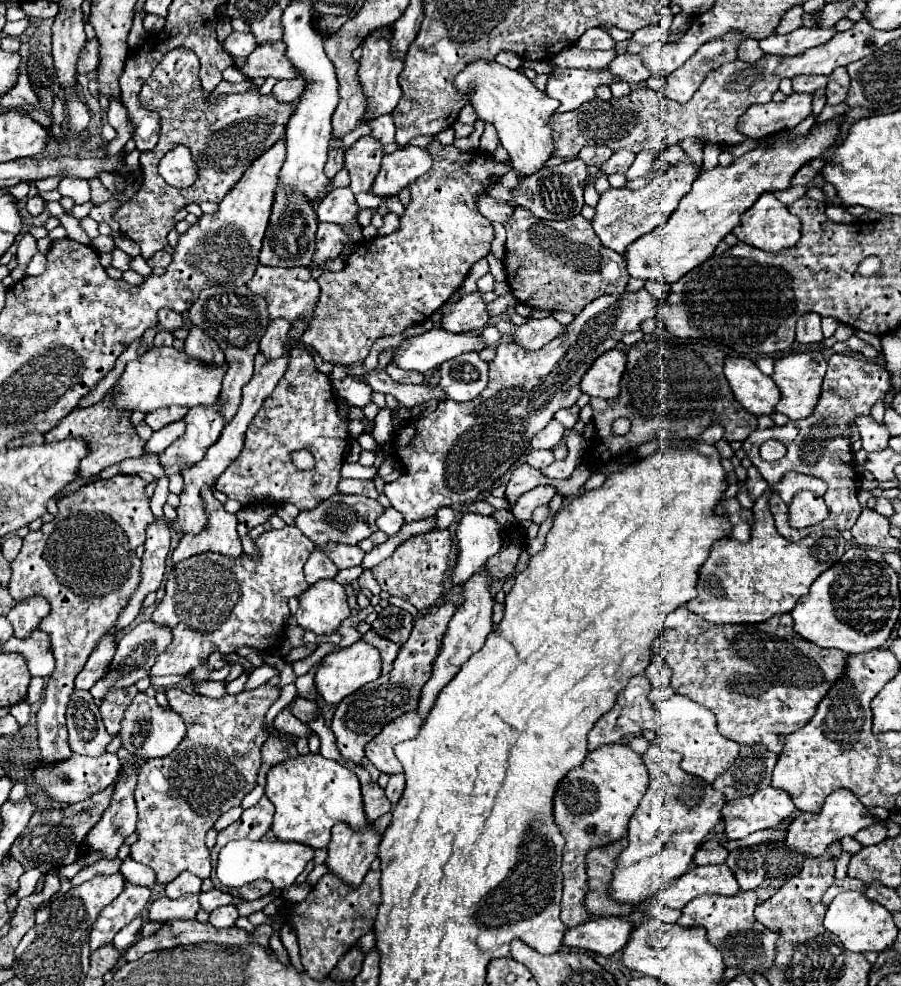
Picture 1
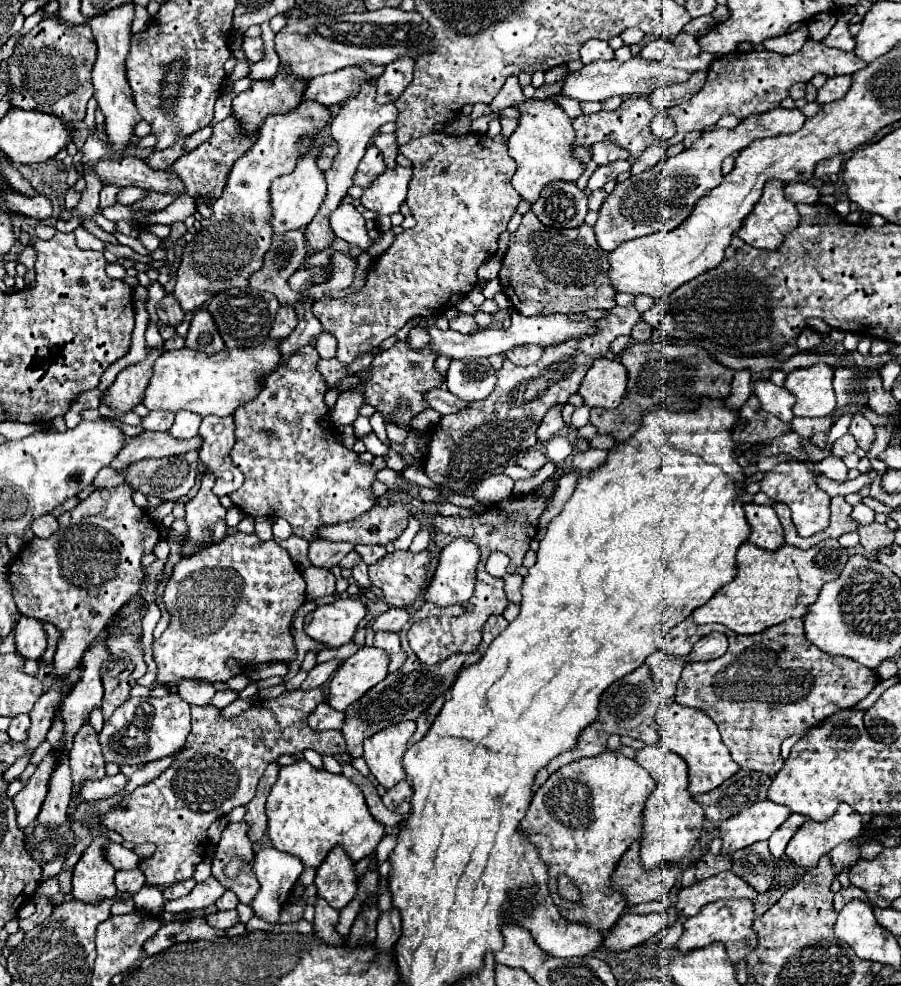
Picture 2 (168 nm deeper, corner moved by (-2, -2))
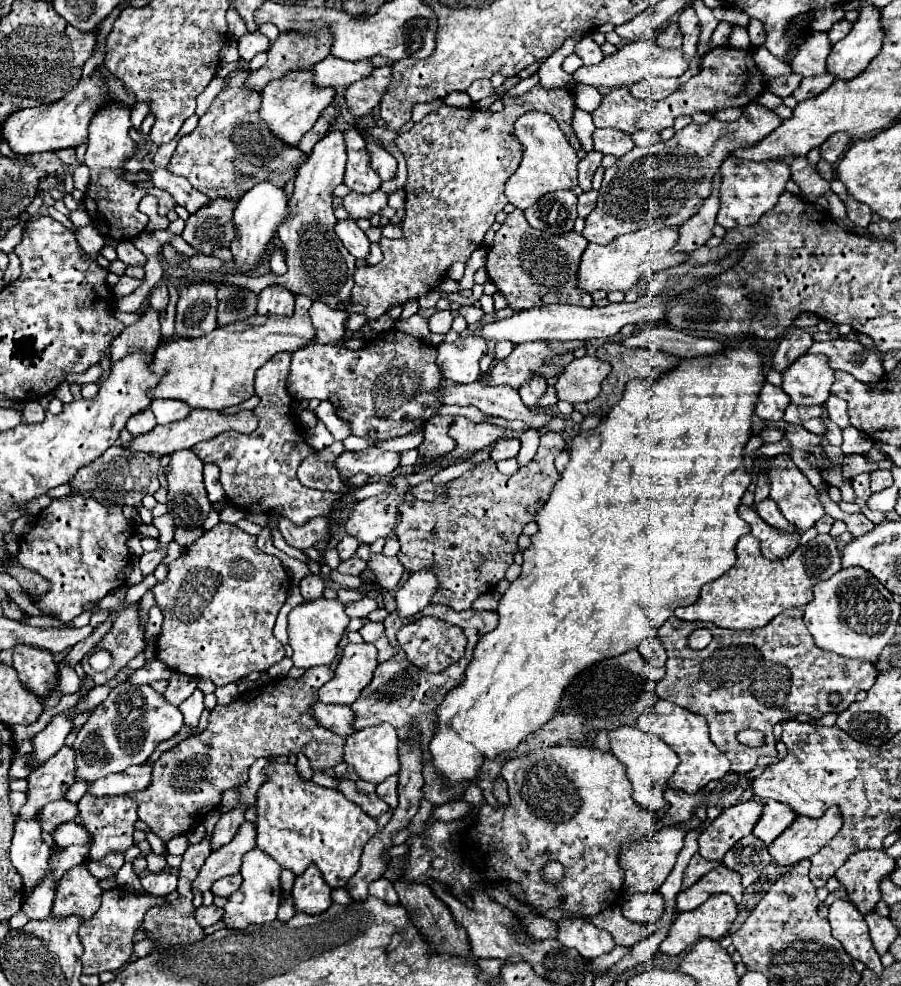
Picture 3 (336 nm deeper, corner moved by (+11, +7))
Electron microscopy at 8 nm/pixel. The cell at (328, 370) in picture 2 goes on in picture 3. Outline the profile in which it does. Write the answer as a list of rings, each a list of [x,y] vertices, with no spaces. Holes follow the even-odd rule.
[[[399,330],[385,332],[359,350],[349,350],[345,344],[309,344],[293,352],[287,390],[293,398],[307,400],[327,400],[335,394],[341,404],[337,414],[353,424],[355,436],[375,434],[375,442],[387,440],[409,434],[441,406],[435,390],[443,376],[435,364],[435,354],[435,346]]]

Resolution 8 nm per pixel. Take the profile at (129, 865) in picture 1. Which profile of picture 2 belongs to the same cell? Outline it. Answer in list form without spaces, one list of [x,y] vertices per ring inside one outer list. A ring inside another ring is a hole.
[[[108,843],[106,855],[108,855],[108,863],[112,863],[116,869],[134,869],[138,865],[138,855],[132,853],[130,849],[118,845],[118,843]]]

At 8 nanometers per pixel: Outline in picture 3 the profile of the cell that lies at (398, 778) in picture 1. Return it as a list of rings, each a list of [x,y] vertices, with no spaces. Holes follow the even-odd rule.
[[[389,776],[381,784],[377,784],[375,794],[385,800],[391,808],[397,808],[397,776]]]

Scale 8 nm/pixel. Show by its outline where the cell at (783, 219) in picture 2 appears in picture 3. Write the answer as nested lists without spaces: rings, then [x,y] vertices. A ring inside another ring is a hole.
[[[733,157],[724,160],[721,167],[721,192],[719,192],[719,214],[717,224],[725,230],[733,230],[737,226],[755,226],[759,218],[773,210],[779,202],[779,196],[785,192],[785,184],[791,178],[791,168],[783,160],[771,162],[745,162]]]

